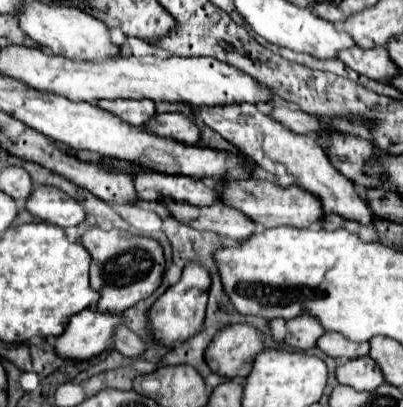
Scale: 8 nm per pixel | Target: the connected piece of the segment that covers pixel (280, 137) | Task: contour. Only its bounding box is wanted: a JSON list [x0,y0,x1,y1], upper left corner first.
[197,104,375,226]

